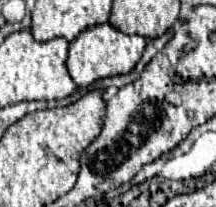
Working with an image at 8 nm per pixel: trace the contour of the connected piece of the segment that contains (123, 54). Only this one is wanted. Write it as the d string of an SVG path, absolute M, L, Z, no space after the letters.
M108 23L96 25L92 29L86 29L84 33L80 33L80 37L76 37L76 41L70 43L68 61L66 61L68 73L78 87L90 87L92 83L96 83L98 79L104 79L104 77L126 75L140 61L144 47L146 47L146 39L140 35L132 35L132 37L124 35L118 29L110 27Z

